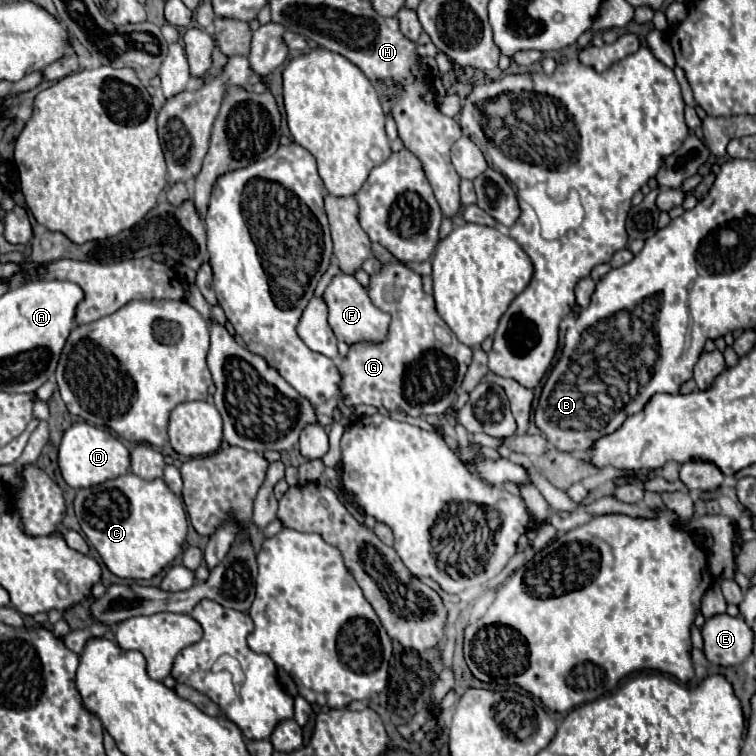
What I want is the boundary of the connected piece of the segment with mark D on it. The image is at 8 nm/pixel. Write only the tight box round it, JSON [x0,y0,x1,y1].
[58,423,130,489]

